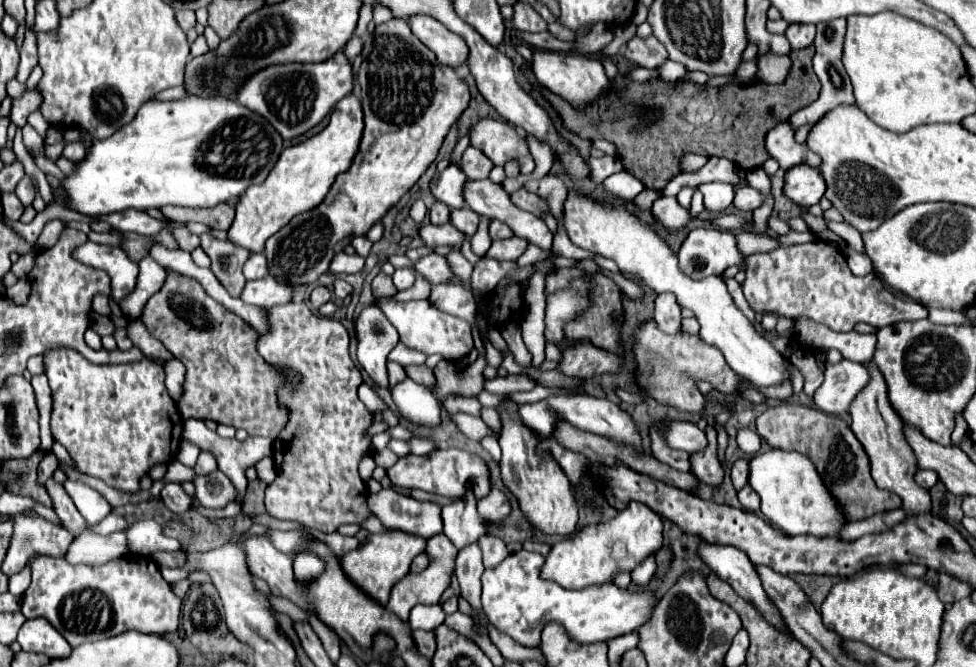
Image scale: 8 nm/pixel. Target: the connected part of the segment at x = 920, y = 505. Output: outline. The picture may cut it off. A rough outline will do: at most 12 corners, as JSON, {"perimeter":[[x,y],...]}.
{"perimeter":[[873,361],[871,383],[851,403],[851,431],[879,489],[907,517],[931,511],[913,479],[913,451]]}

